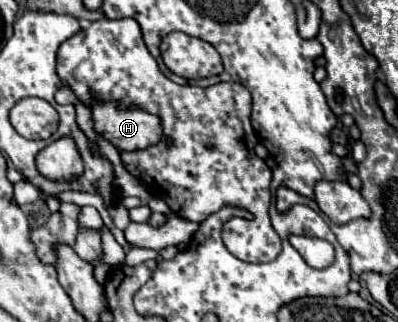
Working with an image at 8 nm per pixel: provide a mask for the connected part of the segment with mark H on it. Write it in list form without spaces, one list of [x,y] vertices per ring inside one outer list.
[[[120,100],[94,102],[94,104],[90,104],[90,112],[92,112],[92,122],[94,122],[96,138],[110,142],[118,152],[146,150],[146,148],[158,144],[164,138],[160,116],[150,114],[150,112],[146,112],[142,108],[132,108],[132,106],[124,108]]]

